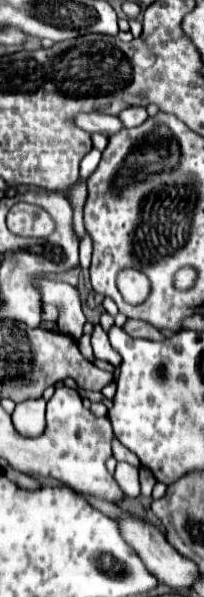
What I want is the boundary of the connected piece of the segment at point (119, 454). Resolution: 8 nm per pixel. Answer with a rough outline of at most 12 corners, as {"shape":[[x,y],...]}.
{"shape":[[116,438],[112,440],[114,458],[140,466],[136,454],[132,454]]}

